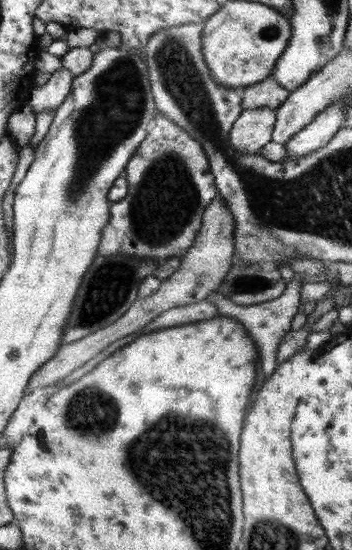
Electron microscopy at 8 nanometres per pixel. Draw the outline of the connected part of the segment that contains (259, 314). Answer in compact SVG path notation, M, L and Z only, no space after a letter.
M295 272L293 279L286 284L286 289L277 298L253 305L243 306L235 304L229 297L225 298L225 296L216 291L206 298L207 301L216 306L219 315L232 317L237 322L240 322L251 335L251 338L255 341L256 347L259 348L261 374L263 374L263 378L269 378L276 371L278 365L276 359L278 346L281 344L283 337L291 330L291 320L293 320L293 316L301 309L301 279L305 276L306 274L304 274L304 272Z

